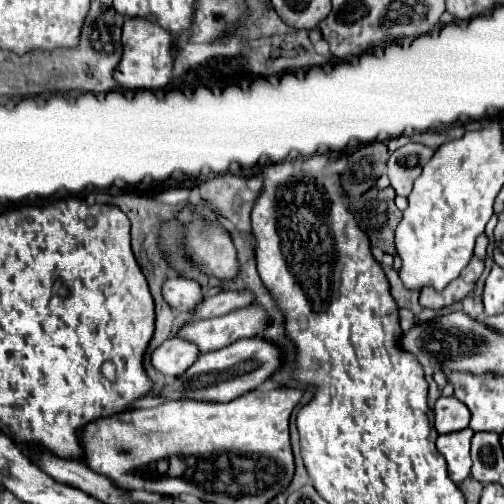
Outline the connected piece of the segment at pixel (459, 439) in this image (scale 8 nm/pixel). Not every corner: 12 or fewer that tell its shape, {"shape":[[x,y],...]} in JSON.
{"shape":[[471,428],[443,434],[437,448],[449,478],[461,484],[471,476]]}

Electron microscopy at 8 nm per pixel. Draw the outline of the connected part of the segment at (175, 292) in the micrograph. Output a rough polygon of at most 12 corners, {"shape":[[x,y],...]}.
{"shape":[[169,278],[163,300],[175,314],[191,312],[201,302],[193,280]]}

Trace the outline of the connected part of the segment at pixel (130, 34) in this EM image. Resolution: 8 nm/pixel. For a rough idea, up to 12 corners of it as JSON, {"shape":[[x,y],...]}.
{"shape":[[127,18],[113,78],[125,90],[169,84],[167,30]]}

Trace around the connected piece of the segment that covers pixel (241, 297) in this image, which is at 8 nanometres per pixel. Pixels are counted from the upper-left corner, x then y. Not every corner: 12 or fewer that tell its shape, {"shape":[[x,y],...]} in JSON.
{"shape":[[219,292],[203,300],[189,322],[249,306],[249,292]]}

